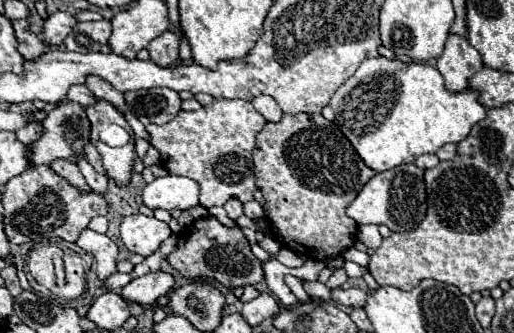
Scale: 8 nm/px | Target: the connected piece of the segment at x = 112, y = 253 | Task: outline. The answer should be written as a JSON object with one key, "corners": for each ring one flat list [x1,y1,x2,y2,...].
{"corners":[[85,229,75,243,85,253,91,253,95,257,95,261,97,261,97,277,101,281,105,281,107,277,111,277,117,271,115,269,117,245,107,235,101,235,101,233,95,233,91,229]]}

